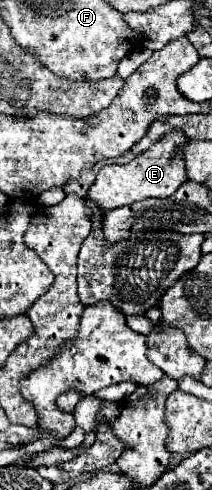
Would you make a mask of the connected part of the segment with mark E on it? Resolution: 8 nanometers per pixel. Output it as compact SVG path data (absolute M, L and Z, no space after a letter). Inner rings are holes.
M176 129L170 135L164 135L148 151L144 151L142 155L138 155L130 163L126 163L126 165L104 165L100 169L94 185L90 187L88 197L92 201L96 201L104 211L106 209L124 207L126 203L142 201L142 199L148 199L148 197L160 197L160 199L170 197L186 181L184 161L172 157L172 153L176 151L176 147L184 145L186 141L188 141L186 135Z

